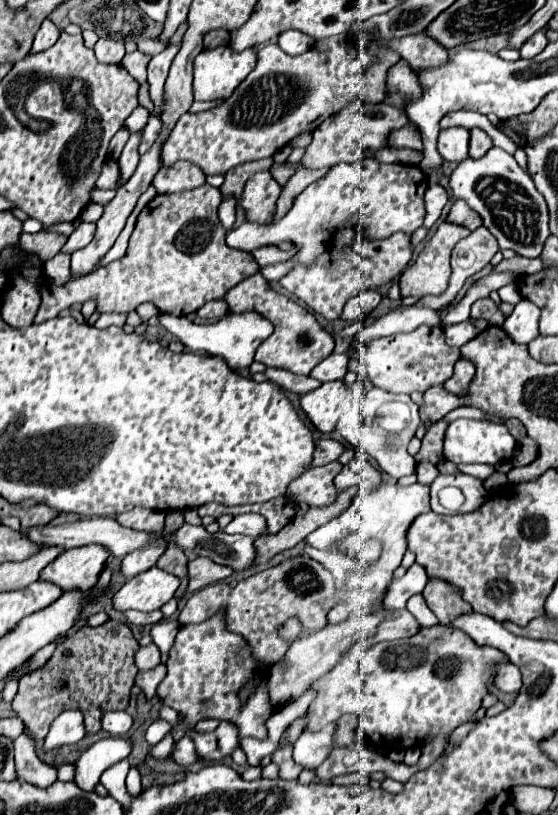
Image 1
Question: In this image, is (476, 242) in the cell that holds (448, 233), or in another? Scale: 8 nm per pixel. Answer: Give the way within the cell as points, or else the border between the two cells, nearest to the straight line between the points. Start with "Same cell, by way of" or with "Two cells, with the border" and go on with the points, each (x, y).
Two cells, with the border (418, 299), (429, 295), (440, 296), (440, 294), (446, 292), (450, 276), (452, 275), (452, 250), (462, 238), (469, 236), (471, 231)

